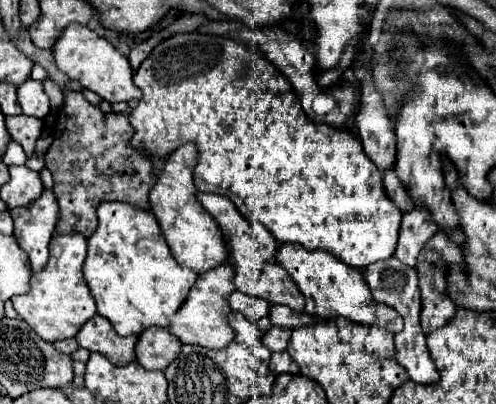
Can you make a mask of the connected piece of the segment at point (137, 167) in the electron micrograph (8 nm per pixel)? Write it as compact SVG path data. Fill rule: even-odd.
M71 92L65 96L61 120L63 132L59 132L45 158L55 180L53 192L61 206L57 234L79 232L89 238L95 232L97 206L101 202L127 202L149 212L149 192L155 184L155 176L151 160L129 148L133 128L127 114L105 114L97 106L89 104L81 92Z

